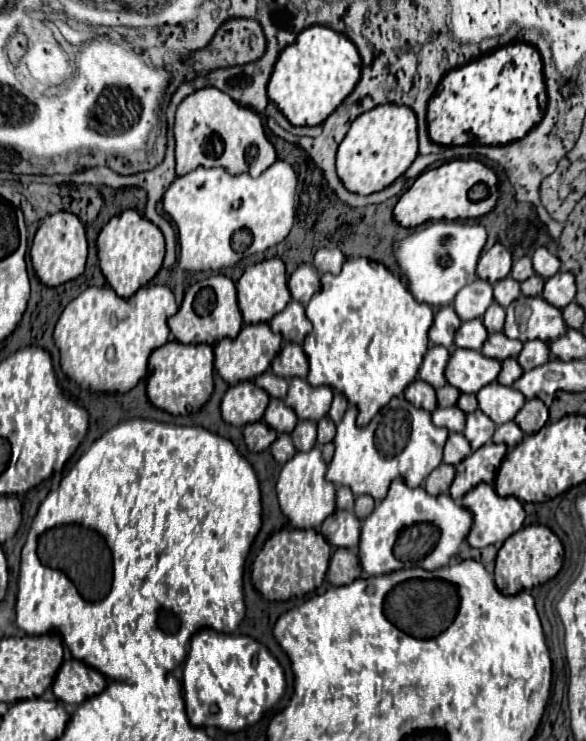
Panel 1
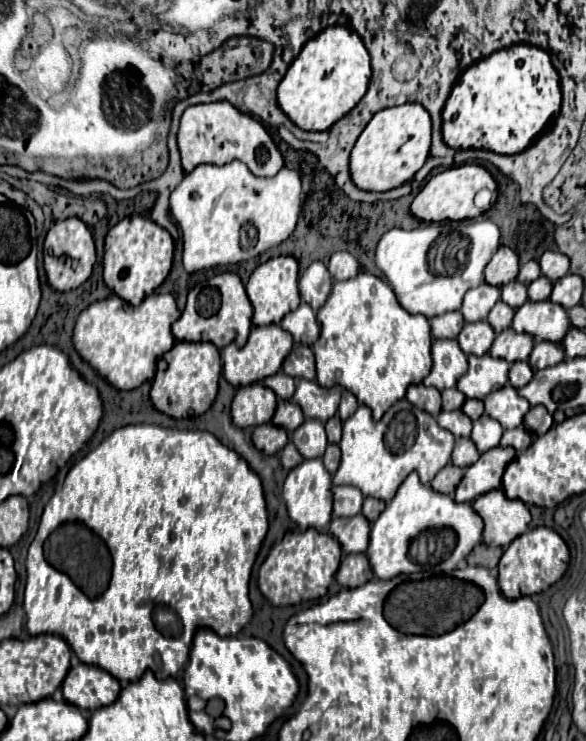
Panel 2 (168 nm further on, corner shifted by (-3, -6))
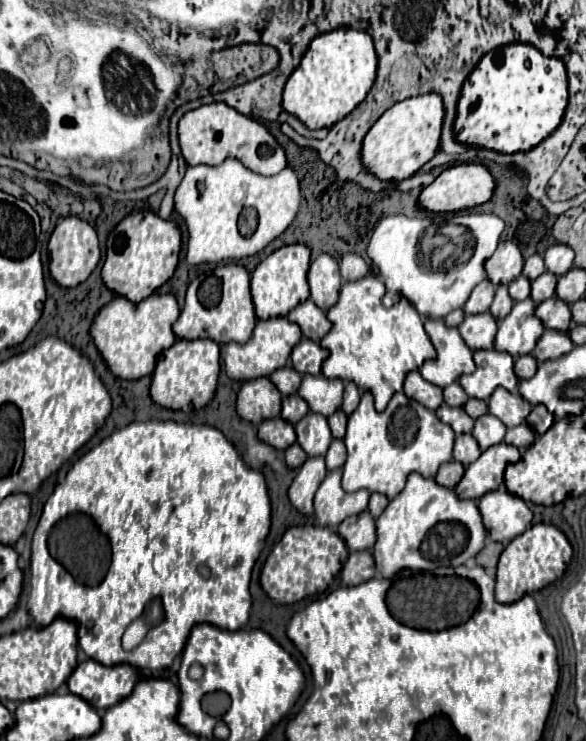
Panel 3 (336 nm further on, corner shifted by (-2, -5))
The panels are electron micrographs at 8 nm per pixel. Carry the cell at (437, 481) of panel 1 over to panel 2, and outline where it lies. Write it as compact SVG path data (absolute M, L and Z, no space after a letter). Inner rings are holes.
M448 463L434 479L432 479L432 489L438 493L446 493L450 497L454 497L454 491L458 487L458 483L462 481L464 471L452 463Z

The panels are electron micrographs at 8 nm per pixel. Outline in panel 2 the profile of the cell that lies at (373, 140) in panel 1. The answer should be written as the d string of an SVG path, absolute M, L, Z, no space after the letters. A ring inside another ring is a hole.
M404 103L398 107L382 109L372 117L368 127L358 137L352 157L352 181L364 191L390 191L414 179L430 155L432 121L430 113L420 103Z

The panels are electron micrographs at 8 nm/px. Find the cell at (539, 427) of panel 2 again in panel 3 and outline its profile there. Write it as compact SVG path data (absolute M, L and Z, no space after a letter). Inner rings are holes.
M543 404L535 406L531 410L531 414L527 416L527 424L537 432L537 434L545 434L549 430L549 426L553 424L553 416L547 412L547 408Z

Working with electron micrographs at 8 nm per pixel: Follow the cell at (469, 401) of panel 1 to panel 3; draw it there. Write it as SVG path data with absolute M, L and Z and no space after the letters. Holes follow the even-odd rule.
M469 400L465 406L465 412L471 416L471 418L479 418L479 416L483 416L483 414L487 414L487 402L483 402L483 400Z

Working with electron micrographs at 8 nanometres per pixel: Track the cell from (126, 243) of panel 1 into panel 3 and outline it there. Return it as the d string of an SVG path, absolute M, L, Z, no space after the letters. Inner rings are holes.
M135 212L123 218L107 238L107 258L103 264L101 278L105 286L139 304L151 296L159 286L163 286L175 272L181 250L181 232L175 222L161 220L155 212Z

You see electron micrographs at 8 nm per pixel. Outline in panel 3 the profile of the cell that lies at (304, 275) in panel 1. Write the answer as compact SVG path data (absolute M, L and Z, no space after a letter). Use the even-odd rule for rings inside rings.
M329 254L317 256L317 260L309 268L309 290L313 302L321 310L329 310L339 296L341 288L341 276L337 268L337 260L333 260Z

